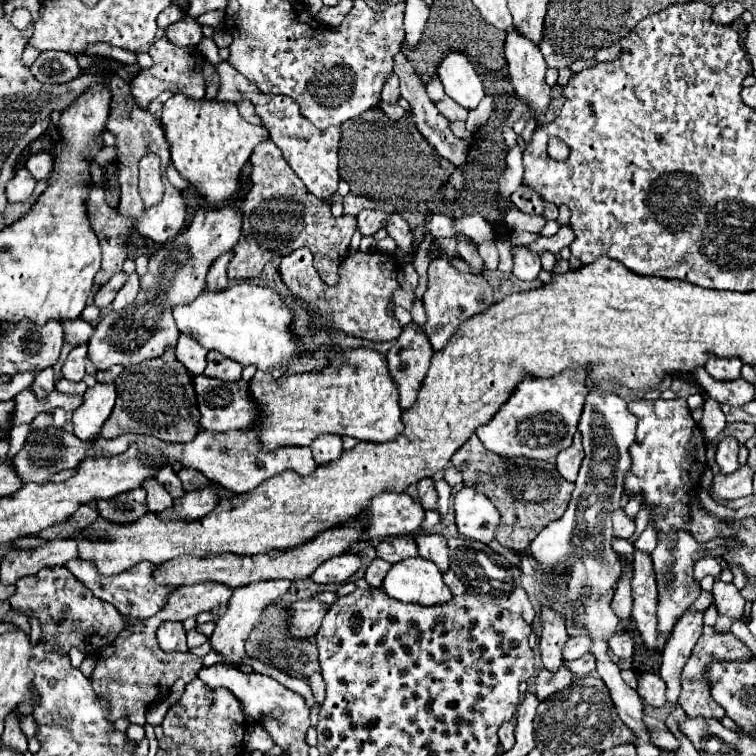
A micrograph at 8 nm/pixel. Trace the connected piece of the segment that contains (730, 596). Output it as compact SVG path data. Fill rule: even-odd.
M714 581L712 587L714 595L714 607L718 609L718 621L714 623L714 631L730 631L732 623L736 619L742 619L744 615L744 599L740 591L732 583L720 583Z

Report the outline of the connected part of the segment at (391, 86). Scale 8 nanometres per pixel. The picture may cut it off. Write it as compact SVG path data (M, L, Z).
M392 73L388 75L388 83L384 83L384 91L382 91L382 101L386 103L396 103L398 97L400 97L400 91L398 91L398 77Z

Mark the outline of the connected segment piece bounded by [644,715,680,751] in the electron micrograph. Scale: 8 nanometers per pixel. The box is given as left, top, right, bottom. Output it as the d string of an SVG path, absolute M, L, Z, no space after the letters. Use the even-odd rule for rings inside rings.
M644 715L644 725L648 727L650 731L650 739L656 747L662 747L664 751L676 751L680 741L668 731L668 727L664 725L664 721L656 719L656 717L650 717L650 715Z

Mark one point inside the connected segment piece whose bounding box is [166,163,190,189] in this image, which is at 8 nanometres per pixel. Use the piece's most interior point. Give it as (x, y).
(174, 177)

